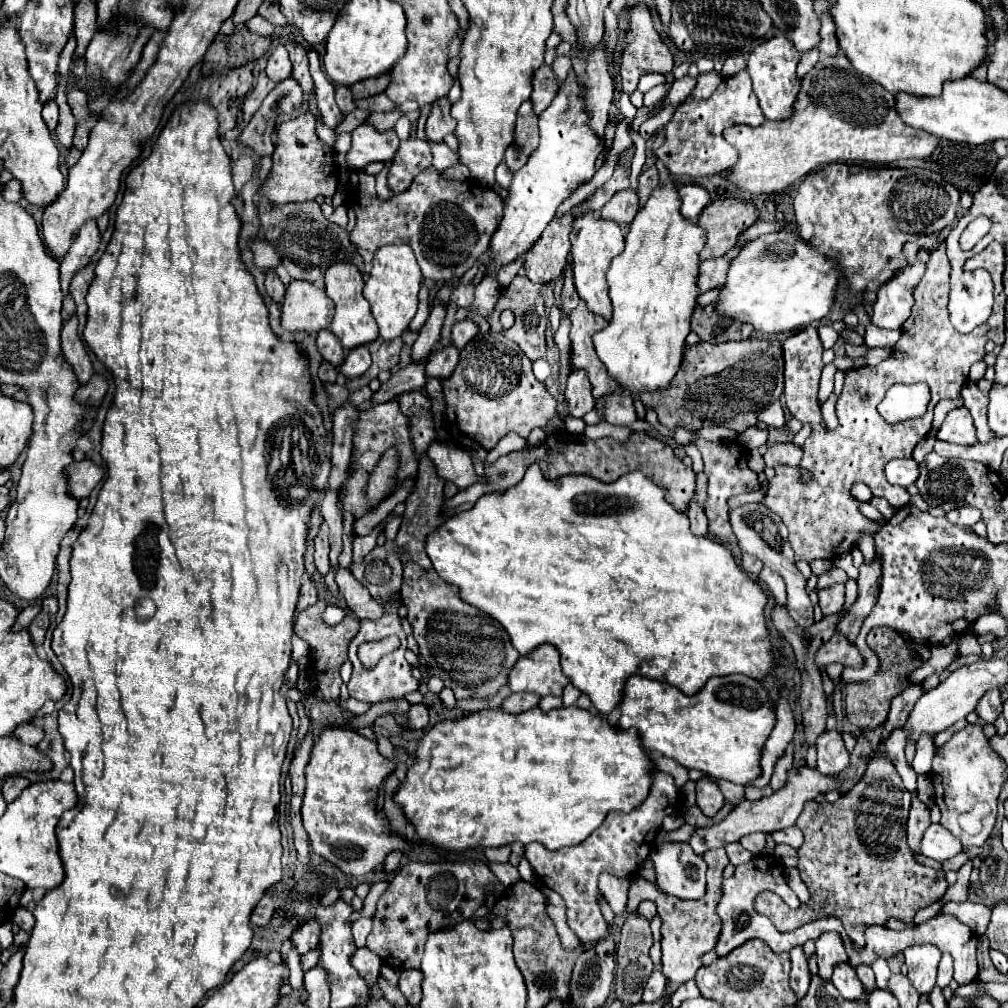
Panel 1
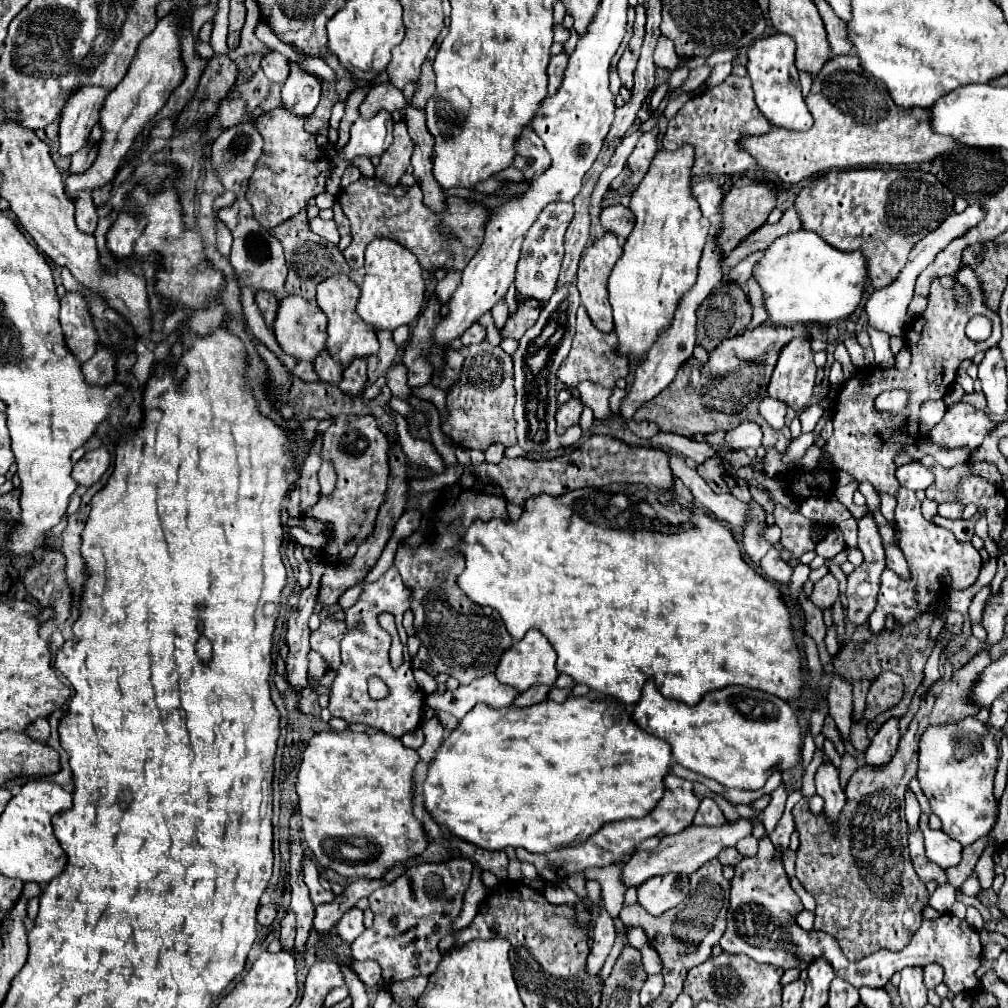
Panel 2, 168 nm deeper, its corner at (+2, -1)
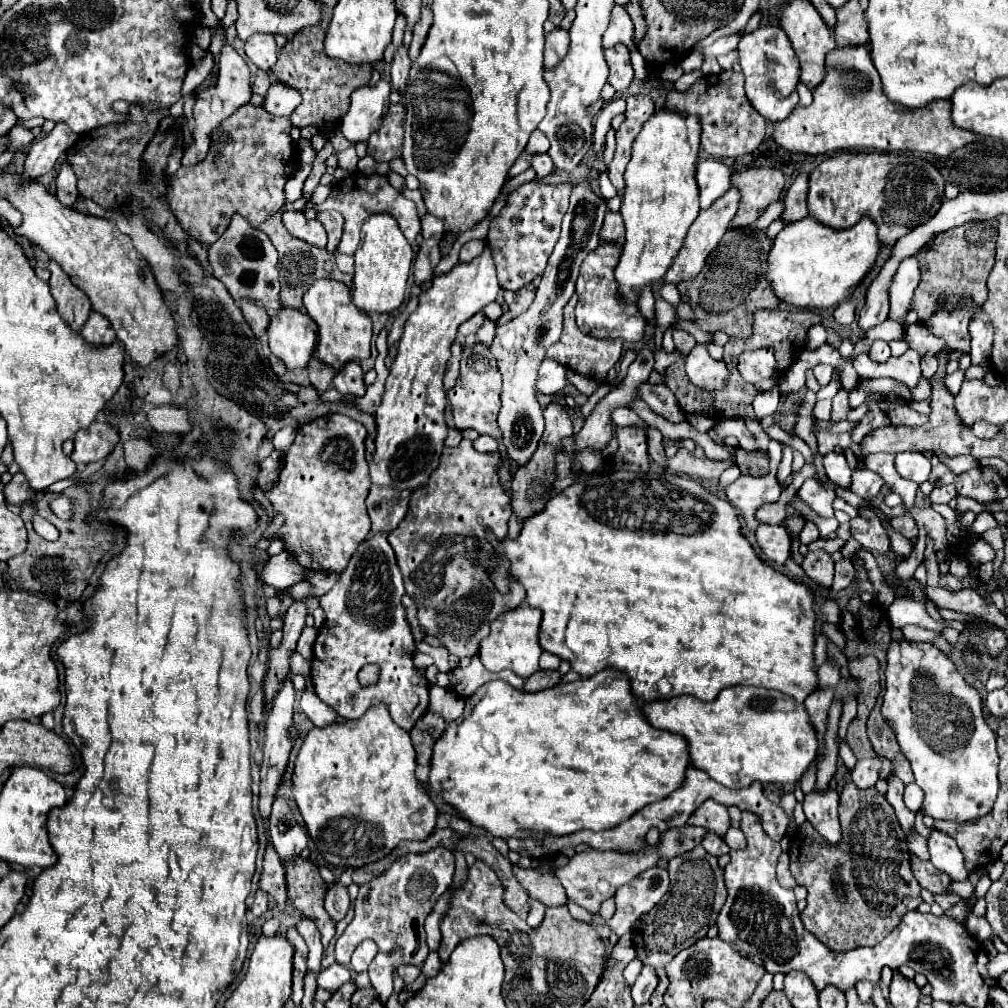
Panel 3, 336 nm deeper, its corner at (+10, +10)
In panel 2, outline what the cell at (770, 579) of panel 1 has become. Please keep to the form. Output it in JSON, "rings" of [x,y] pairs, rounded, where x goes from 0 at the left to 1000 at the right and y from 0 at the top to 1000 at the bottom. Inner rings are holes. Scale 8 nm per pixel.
{"rings":[[[765,544],[753,558],[755,562],[755,567],[769,579],[783,579],[785,575],[785,569],[787,569],[787,562],[777,558],[773,554],[773,546],[771,544]]]}

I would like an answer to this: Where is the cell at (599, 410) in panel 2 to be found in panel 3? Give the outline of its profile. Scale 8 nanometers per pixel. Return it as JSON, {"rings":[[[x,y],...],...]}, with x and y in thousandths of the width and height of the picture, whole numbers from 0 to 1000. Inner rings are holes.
{"rings":[[[541,356],[535,364],[535,378],[533,378],[533,388],[535,390],[553,390],[564,384],[563,376],[563,364],[557,360],[551,360],[549,356]]]}

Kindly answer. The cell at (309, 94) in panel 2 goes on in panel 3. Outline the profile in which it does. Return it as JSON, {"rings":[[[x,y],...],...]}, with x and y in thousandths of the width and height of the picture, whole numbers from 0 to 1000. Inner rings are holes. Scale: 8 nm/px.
{"rings":[[[269,82],[265,94],[263,94],[263,110],[269,114],[281,114],[287,116],[289,110],[293,110],[293,106],[299,102],[299,94],[297,90],[293,90],[291,86],[281,86],[281,82]]]}

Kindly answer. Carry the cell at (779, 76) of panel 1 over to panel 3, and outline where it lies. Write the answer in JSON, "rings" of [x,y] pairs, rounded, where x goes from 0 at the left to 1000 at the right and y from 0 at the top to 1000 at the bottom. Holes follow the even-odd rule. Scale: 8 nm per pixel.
{"rings":[[[761,25],[735,37],[733,41],[733,63],[739,72],[739,90],[745,104],[763,120],[777,120],[785,114],[787,106],[793,102],[789,90],[793,82],[793,61],[791,55],[775,27]]]}

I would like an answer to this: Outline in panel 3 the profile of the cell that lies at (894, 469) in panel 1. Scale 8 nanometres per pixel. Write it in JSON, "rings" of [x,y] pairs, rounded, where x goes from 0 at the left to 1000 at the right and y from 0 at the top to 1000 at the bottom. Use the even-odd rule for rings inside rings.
{"rings":[[[892,449],[888,453],[888,465],[896,475],[916,479],[924,469],[924,459],[916,449]]]}

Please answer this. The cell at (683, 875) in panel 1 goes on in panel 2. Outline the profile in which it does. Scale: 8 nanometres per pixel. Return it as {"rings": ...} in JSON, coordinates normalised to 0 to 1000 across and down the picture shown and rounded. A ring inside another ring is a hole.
{"rings":[[[668,867],[658,871],[646,871],[632,883],[632,897],[646,909],[654,909],[664,901],[670,901],[684,887],[684,873],[678,869],[670,873]]]}

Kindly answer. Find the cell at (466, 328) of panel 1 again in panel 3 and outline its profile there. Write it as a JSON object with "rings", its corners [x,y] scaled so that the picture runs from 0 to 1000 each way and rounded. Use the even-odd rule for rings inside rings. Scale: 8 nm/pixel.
{"rings":[[[475,311],[475,313],[469,313],[467,316],[463,316],[463,320],[459,320],[457,324],[455,324],[455,330],[459,332],[459,334],[463,334],[463,332],[469,332],[477,322],[479,322],[479,316],[481,316],[481,313],[479,311]]]}

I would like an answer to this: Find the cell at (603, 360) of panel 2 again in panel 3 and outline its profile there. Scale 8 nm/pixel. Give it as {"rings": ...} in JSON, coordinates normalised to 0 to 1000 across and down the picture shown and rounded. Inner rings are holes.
{"rings":[[[572,293],[566,295],[566,299],[561,303],[561,318],[559,318],[559,332],[555,336],[553,342],[549,342],[543,348],[543,354],[551,356],[553,360],[564,364],[566,368],[578,372],[578,374],[586,374],[586,376],[600,376],[604,366],[608,366],[618,352],[618,338],[616,336],[588,336],[584,332],[578,332],[572,324],[570,318],[570,303],[572,303]]]}

